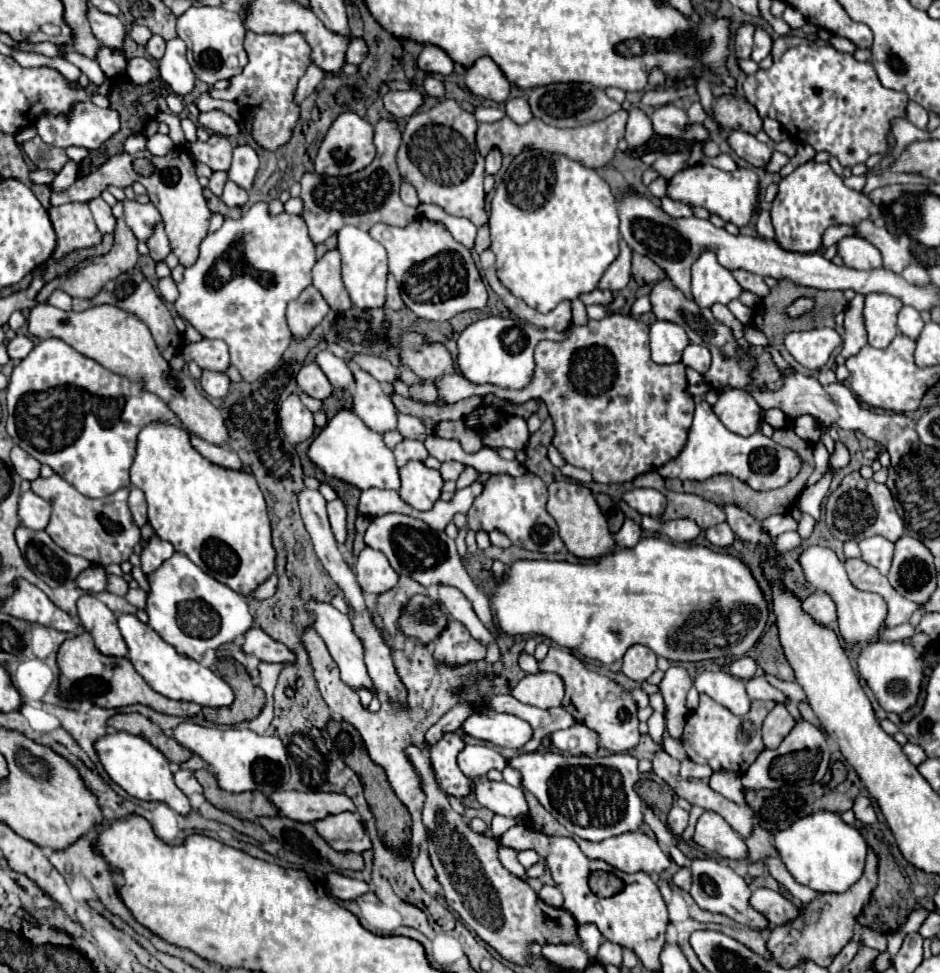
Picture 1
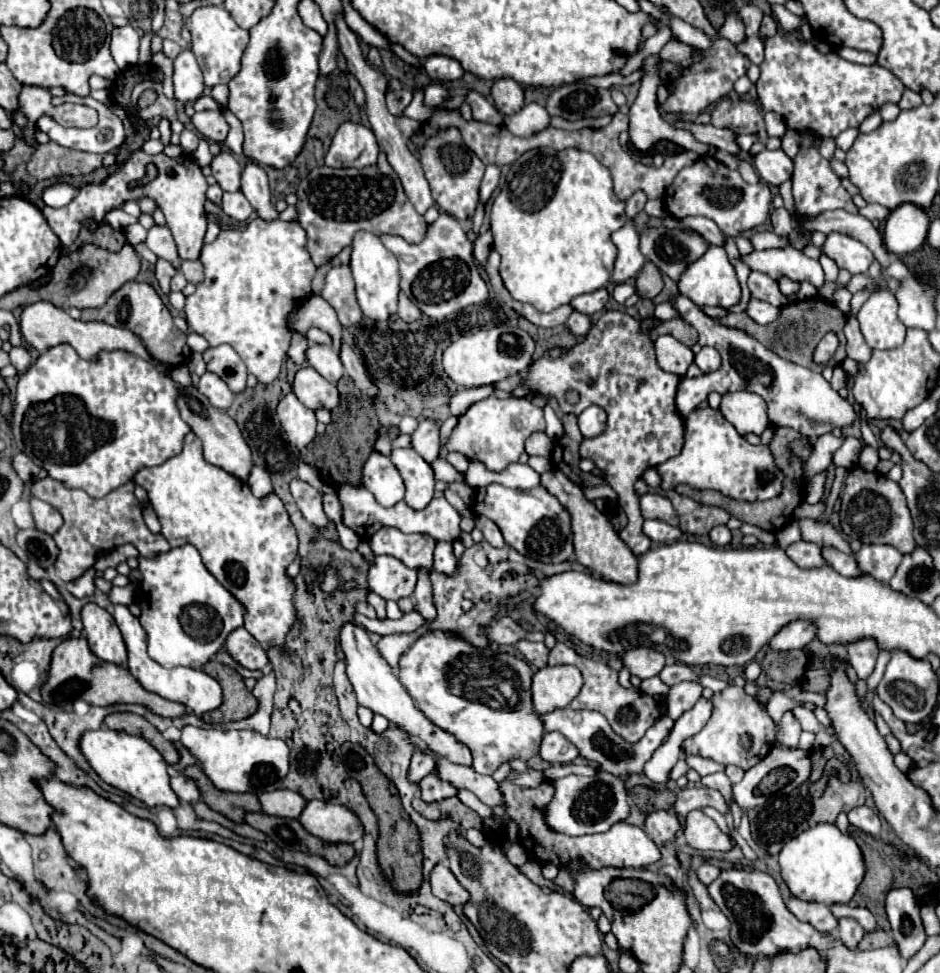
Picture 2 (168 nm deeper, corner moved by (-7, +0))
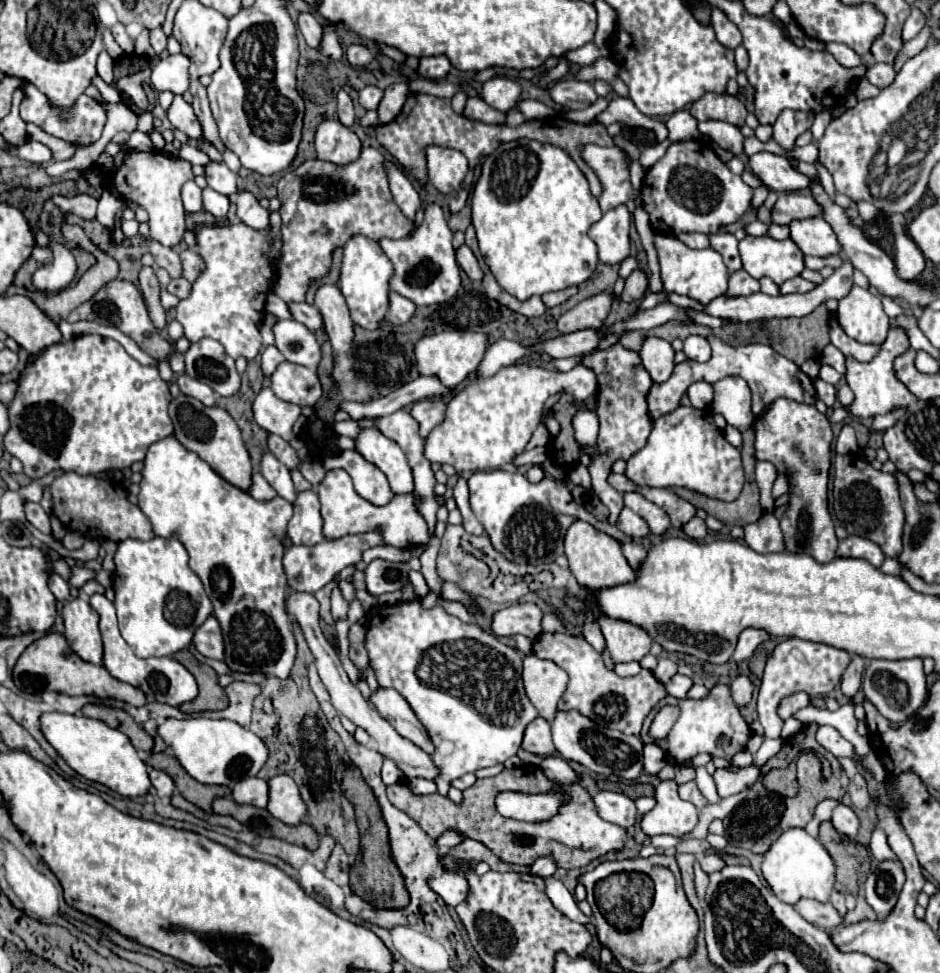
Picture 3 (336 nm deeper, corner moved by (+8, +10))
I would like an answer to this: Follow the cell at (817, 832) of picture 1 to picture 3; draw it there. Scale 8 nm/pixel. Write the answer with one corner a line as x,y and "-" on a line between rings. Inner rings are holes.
790,828
782,832
778,840
766,850
762,874
774,894
786,904
796,904
800,898
828,902
836,882
836,864
818,838
810,836
804,828

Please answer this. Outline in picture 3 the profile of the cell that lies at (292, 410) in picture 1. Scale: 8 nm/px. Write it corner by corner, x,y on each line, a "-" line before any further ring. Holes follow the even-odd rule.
262,388
254,400
254,420
270,434
282,436
284,440
292,440
296,434
292,432
294,422
300,416
300,406
292,402
280,400
272,388

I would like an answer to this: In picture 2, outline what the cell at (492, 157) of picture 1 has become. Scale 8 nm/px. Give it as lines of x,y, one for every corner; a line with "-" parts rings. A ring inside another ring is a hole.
487,166
487,170
485,170
485,176
483,176
483,180
481,180
481,188
479,188
479,204
485,204
489,198
491,198
491,194
493,194
493,190
497,188
497,184
499,184
499,168
497,166

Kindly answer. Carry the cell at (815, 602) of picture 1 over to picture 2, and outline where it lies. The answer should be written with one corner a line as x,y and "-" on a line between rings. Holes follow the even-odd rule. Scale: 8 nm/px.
795,620
781,628
769,642
769,650
795,650
805,648
815,638
815,626
803,620

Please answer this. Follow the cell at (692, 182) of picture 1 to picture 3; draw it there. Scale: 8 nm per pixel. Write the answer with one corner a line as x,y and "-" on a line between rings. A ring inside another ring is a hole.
672,142
664,154
642,180
642,202
650,216
650,224
664,230
664,234
680,232
718,232
722,226
740,220
752,200
752,188
732,174
726,164
712,152
712,148
696,142

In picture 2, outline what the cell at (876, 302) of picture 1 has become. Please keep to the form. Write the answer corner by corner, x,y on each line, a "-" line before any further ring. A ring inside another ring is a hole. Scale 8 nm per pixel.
877,290
857,312
861,332
875,350
891,350
903,344
905,326
897,318
897,300
887,290

